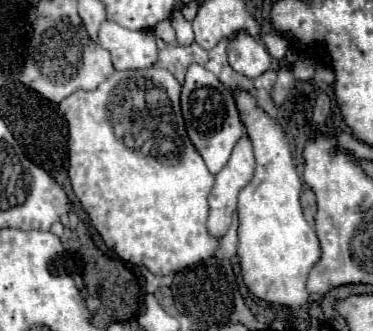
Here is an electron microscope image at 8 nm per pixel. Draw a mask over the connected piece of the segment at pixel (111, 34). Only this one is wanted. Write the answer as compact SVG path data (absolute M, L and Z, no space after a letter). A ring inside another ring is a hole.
M105 21L99 29L99 45L111 53L117 71L147 69L157 61L157 45L151 31L129 31Z

